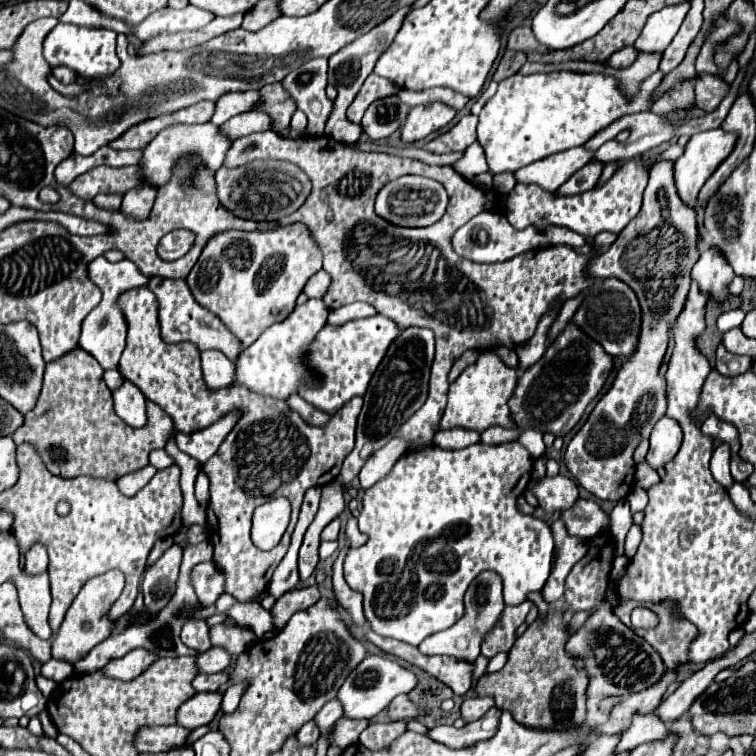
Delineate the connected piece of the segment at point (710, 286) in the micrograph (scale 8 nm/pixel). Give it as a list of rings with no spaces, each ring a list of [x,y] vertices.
[[[705,247],[693,265],[691,277],[699,283],[701,291],[707,291],[711,297],[723,301],[727,297],[727,285],[735,277],[729,263],[725,263],[725,255],[717,251],[717,247]]]

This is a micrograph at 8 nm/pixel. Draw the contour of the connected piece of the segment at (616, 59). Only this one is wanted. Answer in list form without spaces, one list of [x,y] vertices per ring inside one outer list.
[[[623,47],[621,51],[613,53],[605,65],[607,67],[615,67],[615,69],[623,69],[623,67],[629,67],[629,63],[633,63],[633,59],[637,59],[637,51],[633,47]]]

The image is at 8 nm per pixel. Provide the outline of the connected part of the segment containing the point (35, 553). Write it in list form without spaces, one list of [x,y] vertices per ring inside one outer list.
[[[35,545],[27,551],[25,555],[25,567],[23,571],[27,575],[37,575],[37,573],[45,573],[47,571],[47,551],[43,545]]]

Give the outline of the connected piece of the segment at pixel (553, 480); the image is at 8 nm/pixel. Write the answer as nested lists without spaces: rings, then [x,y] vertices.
[[[563,475],[531,481],[527,489],[537,497],[539,507],[545,513],[559,513],[563,509],[569,509],[579,499],[579,487],[573,479]]]

